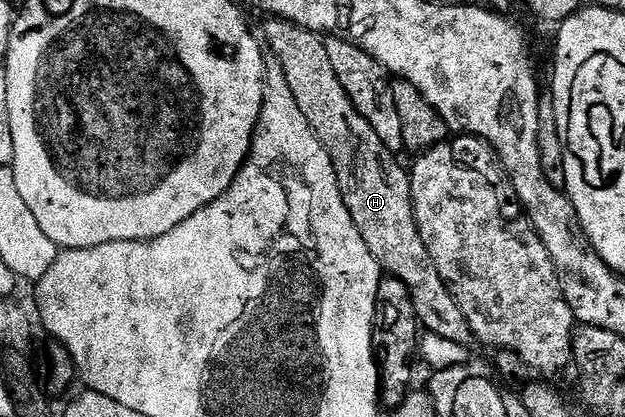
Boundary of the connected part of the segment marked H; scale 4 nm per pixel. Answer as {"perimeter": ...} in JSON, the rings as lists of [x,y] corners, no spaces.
{"perimeter":[[[273,16],[265,19],[262,34],[265,45],[275,54],[276,65],[284,72],[288,80],[288,88],[292,88],[292,96],[296,96],[296,104],[300,104],[300,112],[308,120],[312,132],[324,144],[328,156],[334,165],[336,180],[340,184],[340,196],[344,196],[344,204],[360,232],[364,236],[364,244],[368,244],[368,252],[378,262],[380,269],[389,277],[398,278],[408,288],[408,296],[412,296],[412,308],[416,308],[416,316],[423,331],[444,336],[444,340],[452,340],[467,348],[475,345],[476,339],[464,312],[460,312],[460,304],[448,292],[444,280],[440,280],[440,272],[436,272],[436,264],[432,264],[432,256],[428,256],[428,248],[424,248],[424,240],[420,240],[420,228],[416,224],[414,205],[412,204],[412,188],[407,167],[397,162],[395,151],[390,150],[376,136],[376,128],[356,112],[348,92],[336,80],[336,72],[328,60],[328,48],[323,35],[313,34],[308,28],[300,28],[295,22],[286,22]]]}

